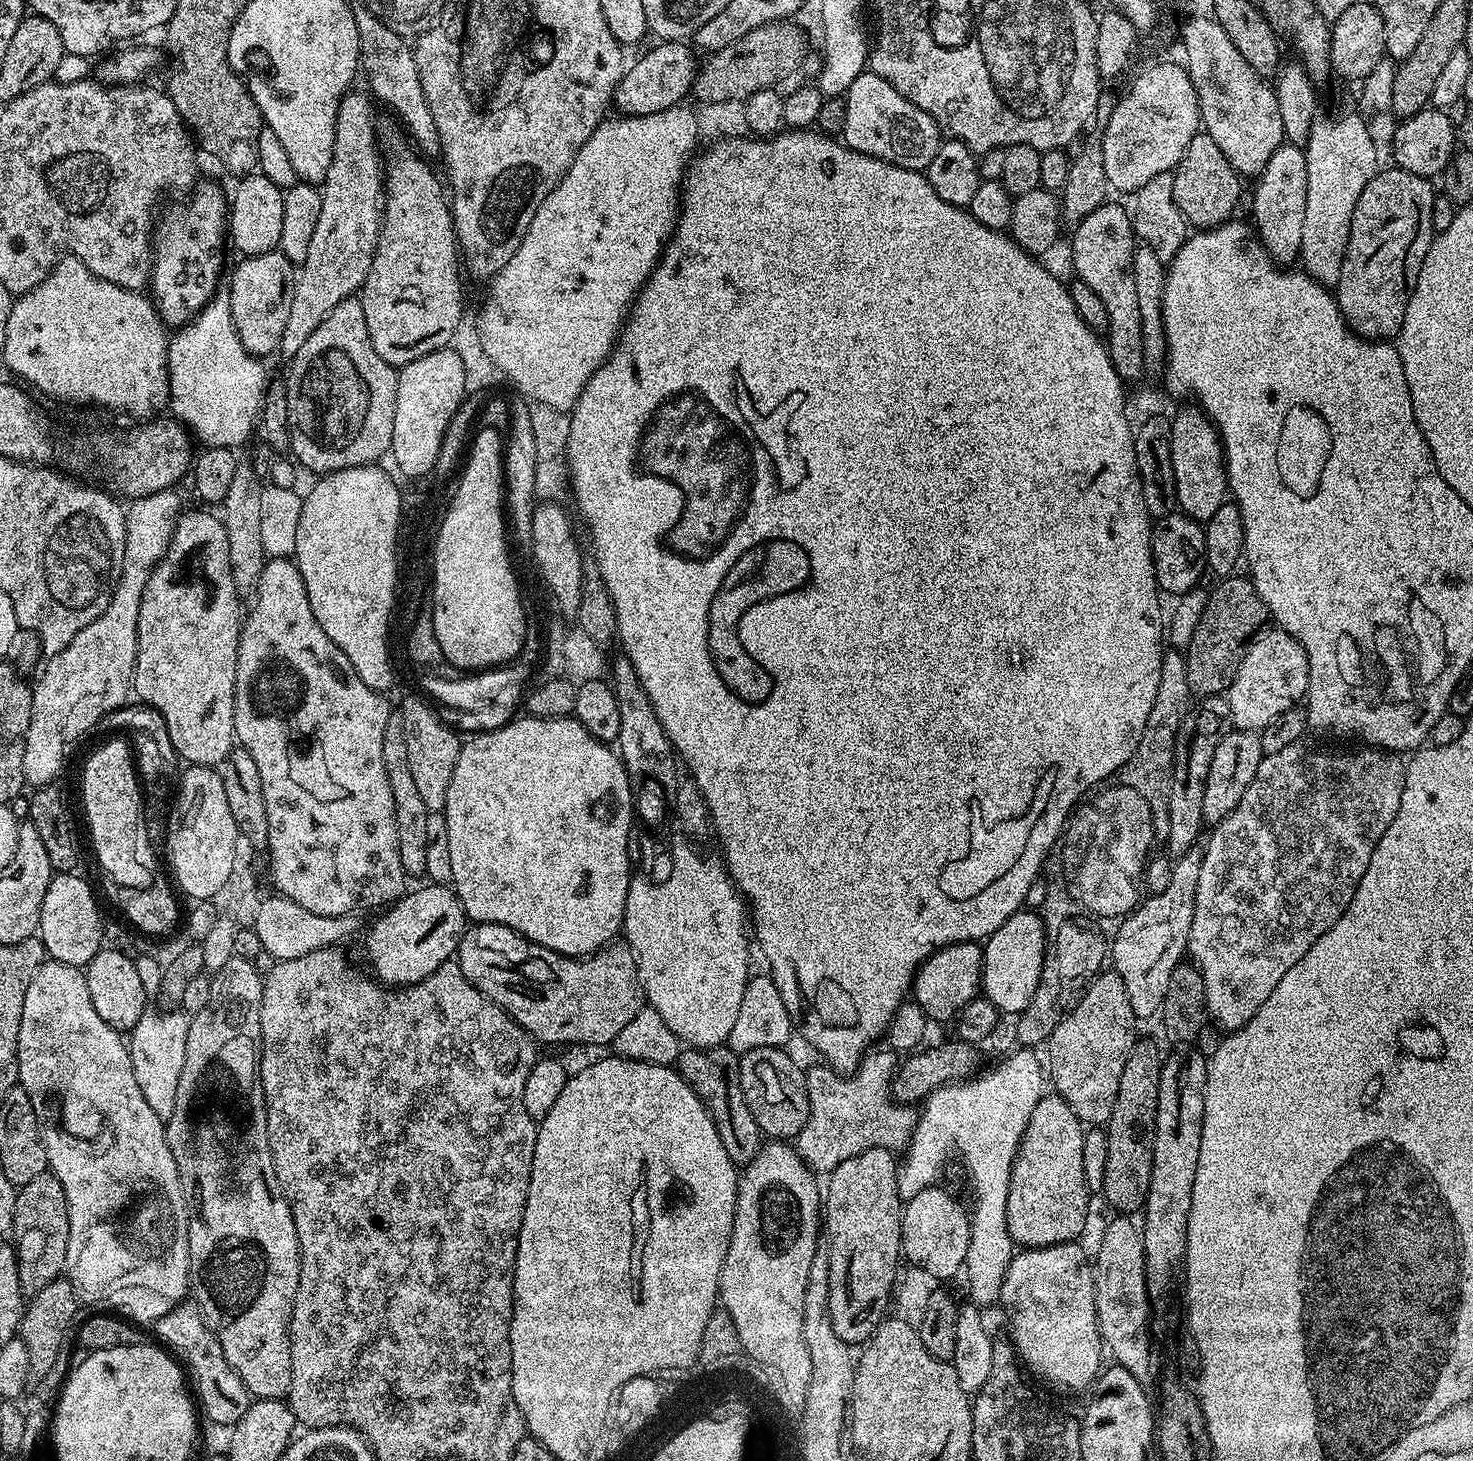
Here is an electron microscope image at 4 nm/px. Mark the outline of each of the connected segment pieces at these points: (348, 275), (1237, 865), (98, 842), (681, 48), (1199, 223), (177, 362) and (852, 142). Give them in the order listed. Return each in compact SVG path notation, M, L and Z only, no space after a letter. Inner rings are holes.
M349 91L338 106L336 119L336 137L334 154L330 170L322 181L322 214L318 214L318 226L314 226L314 238L310 238L310 250L306 253L304 263L299 265L294 302L290 302L290 315L286 318L286 330L282 330L279 355L291 358L302 350L306 338L322 326L326 314L338 306L347 296L356 296L364 287L364 279L370 274L372 259L376 253L376 243L382 227L382 205L386 195L386 172L382 167L382 156L376 149L376 128L372 125L372 104L374 100L367 91Z
M1293 746L1286 750L1278 750L1278 754L1263 757L1258 766L1257 776L1242 794L1237 808L1211 829L1212 837L1204 848L1202 874L1198 874L1198 890L1187 955L1202 974L1206 990L1207 1015L1211 1023L1225 1033L1235 1032L1236 1029L1246 1026L1246 1022L1250 1022L1250 1018L1258 1014L1262 1002L1266 1002L1266 998L1274 994L1274 986L1282 982L1286 970L1290 970L1290 966L1294 966L1294 962L1298 962L1302 954L1306 954L1306 950L1310 950L1310 946L1314 946L1314 942L1322 938L1322 934L1326 934L1326 930L1330 930L1334 922L1338 922L1338 918L1354 898L1354 890L1358 882L1362 882L1366 866L1370 866L1370 858L1374 854L1376 843L1382 838L1382 834L1386 834L1390 822L1394 822L1394 814L1398 814L1398 802L1402 802L1405 765L1399 755L1377 750L1371 746L1361 747L1361 752L1311 752L1304 747Z
M108 740L101 748L96 748L88 756L88 761L84 764L84 816L88 819L88 832L92 835L92 848L96 851L96 860L102 867L108 871L108 876L113 880L113 885L122 888L149 888L154 879L154 873L152 873L152 860L147 856L144 851L148 848L148 828L143 824L144 820L144 800L140 797L140 788L142 792L142 781L136 771L136 765L134 763L134 752L124 740Z
M660 42L657 48L652 48L641 60L631 61L625 71L620 85L616 88L614 104L623 115L645 116L668 112L683 98L693 91L693 84L697 78L697 53L684 42Z
M1205 130L1197 131L1186 146L1186 154L1177 162L1174 171L1174 202L1186 217L1189 225L1196 230L1216 228L1229 223L1236 212L1242 176L1218 148L1218 143Z
M217 291L211 302L208 303L202 311L196 313L196 315L177 332L180 333L178 333L177 336L173 335L168 341L168 377L170 378L170 394L168 395L168 398L170 401L171 415L179 420L199 443L201 440L201 445L203 445L205 449L214 447L226 447L233 450L239 449L239 444L246 443L248 435L250 435L251 432L253 435L254 429L257 427L258 417L260 415L260 403L264 400L266 379L264 380L264 368L260 365L263 363L261 363L257 357L251 356L251 354L242 346L242 342L238 338L236 327L234 326L234 318L230 314L230 298L228 297L227 291Z
M865 70L850 82L846 95L846 126L843 143L855 152L890 162L899 168L926 170L942 142L942 129L926 110L914 106L890 82Z

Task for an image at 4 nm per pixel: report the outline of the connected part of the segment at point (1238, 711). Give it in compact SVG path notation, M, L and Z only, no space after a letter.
M1279 630L1265 631L1248 647L1248 653L1234 674L1226 699L1230 706L1233 729L1256 732L1270 726L1278 714L1297 707L1308 694L1308 659L1306 650L1293 636Z

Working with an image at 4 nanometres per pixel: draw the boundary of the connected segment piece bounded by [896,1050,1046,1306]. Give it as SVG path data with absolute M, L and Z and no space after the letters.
M1020 1051L1024 1052L1016 1052L1013 1056L1006 1057L997 1068L992 1068L989 1072L981 1071L963 1082L945 1084L927 1097L919 1109L916 1129L903 1153L902 1163L896 1174L901 1201L906 1202L914 1198L914 1194L921 1193L929 1185L937 1183L936 1175L939 1174L940 1167L947 1162L948 1156L954 1155L955 1152L964 1156L964 1168L968 1171L968 1180L972 1183L973 1194L976 1195L976 1205L971 1205L970 1208L972 1234L966 1261L967 1299L977 1306L995 1305L999 1301L1002 1282L1006 1278L1006 1270L1014 1255L1014 1245L1006 1226L1006 1198L1010 1194L1012 1163L1022 1134L1026 1130L1026 1122L1034 1112L1034 1106L1040 1101L1040 1097L1046 1092L1046 1076L1042 1071L1041 1061L1039 1064L1035 1054L1032 1053L1035 1051Z

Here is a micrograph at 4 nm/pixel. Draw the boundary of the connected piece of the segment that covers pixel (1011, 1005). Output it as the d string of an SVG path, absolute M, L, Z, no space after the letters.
M1021 910L1006 918L994 934L983 941L983 995L1001 1014L1019 1014L1030 1006L1044 965L1044 917L1039 911Z

